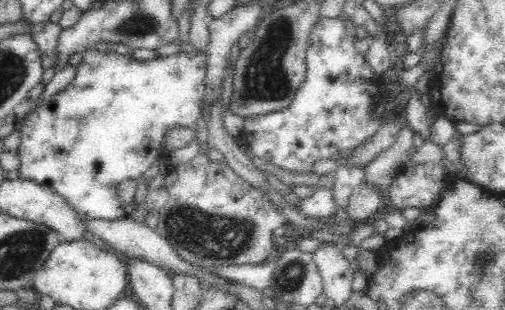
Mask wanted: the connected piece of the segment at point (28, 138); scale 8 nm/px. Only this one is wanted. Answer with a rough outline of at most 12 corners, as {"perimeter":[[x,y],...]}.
{"perimeter":[[81,52],[19,121],[19,175],[81,219],[194,128],[205,54]]}

